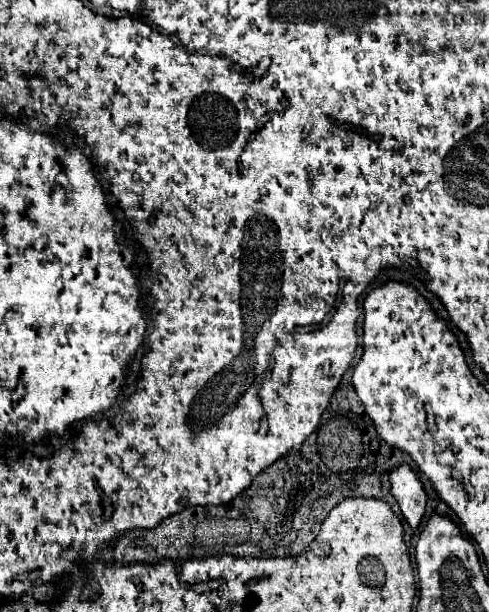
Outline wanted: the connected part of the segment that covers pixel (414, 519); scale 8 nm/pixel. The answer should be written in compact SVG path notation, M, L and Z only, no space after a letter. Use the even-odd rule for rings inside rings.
M400 464L390 472L390 484L406 522L416 530L426 510L426 492L420 478L408 464Z

